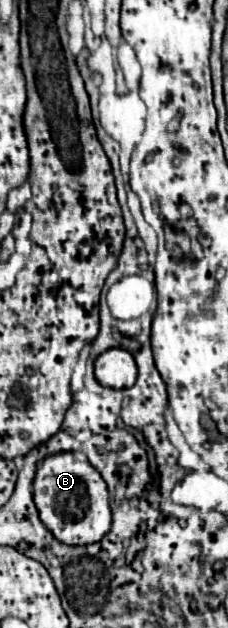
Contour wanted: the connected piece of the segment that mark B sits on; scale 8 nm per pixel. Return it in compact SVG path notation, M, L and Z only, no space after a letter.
M73 454L47 456L33 482L33 498L41 522L47 530L67 546L87 546L99 542L111 528L111 510L107 484L89 462L77 462Z

